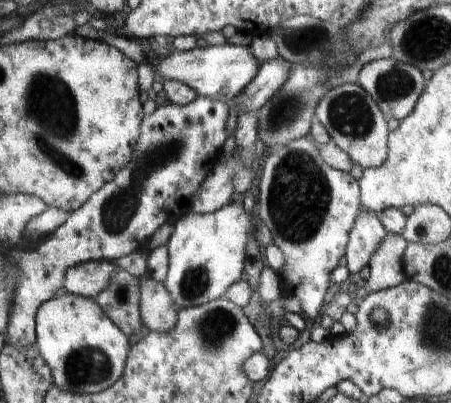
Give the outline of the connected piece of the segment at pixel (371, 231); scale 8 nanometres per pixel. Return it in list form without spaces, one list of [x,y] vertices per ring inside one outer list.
[[[359,213],[358,220],[354,222],[353,232],[350,233],[344,258],[344,264],[350,273],[359,273],[370,264],[370,258],[374,256],[379,245],[382,245],[386,234],[386,227],[375,213]]]

